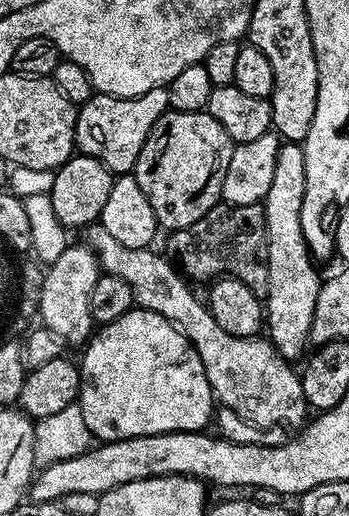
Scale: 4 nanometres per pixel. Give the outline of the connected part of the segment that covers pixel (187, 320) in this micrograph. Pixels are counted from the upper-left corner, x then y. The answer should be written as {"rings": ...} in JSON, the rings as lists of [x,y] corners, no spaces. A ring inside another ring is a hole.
{"rings":[[[98,222],[87,225],[85,235],[86,247],[94,252],[100,269],[108,276],[122,278],[129,290],[133,290],[138,307],[161,314],[161,318],[185,334],[187,341],[197,350],[201,366],[205,366],[205,378],[211,387],[212,397],[218,403],[220,400],[233,415],[259,428],[275,428],[284,424],[287,428],[298,429],[308,419],[309,405],[301,390],[300,373],[291,369],[294,368],[292,361],[286,360],[270,339],[225,334],[225,330],[217,326],[217,318],[213,318],[210,307],[200,297],[200,301],[195,297],[194,290],[190,288],[192,285],[166,255],[158,256],[151,248],[124,246]]]}

